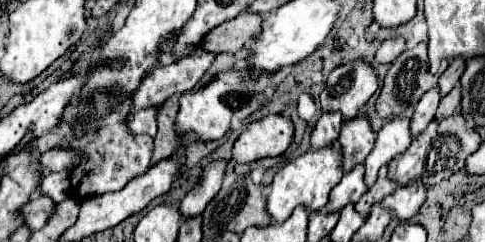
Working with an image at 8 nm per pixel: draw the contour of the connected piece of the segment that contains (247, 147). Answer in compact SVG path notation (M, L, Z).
M267 115L259 121L245 125L243 133L233 145L233 157L237 163L249 163L263 157L281 155L293 141L293 121L285 115Z

